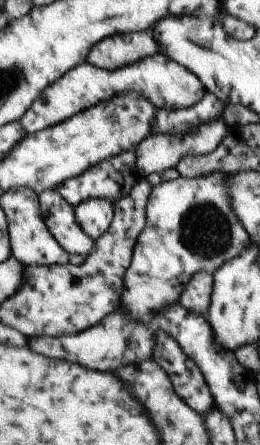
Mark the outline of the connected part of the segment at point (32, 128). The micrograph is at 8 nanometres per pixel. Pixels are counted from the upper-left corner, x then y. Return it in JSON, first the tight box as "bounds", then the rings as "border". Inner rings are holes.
{"bounds":[21,53,206,134],"border":[[[156,53],[144,60],[123,66],[116,70],[104,70],[83,62],[69,70],[62,78],[52,83],[39,98],[35,98],[33,106],[23,114],[21,126],[28,134],[36,134],[41,130],[59,125],[75,114],[86,109],[108,102],[116,95],[138,93],[157,109],[185,109],[199,103],[204,98],[206,89],[189,70],[170,60],[164,53]]]}

